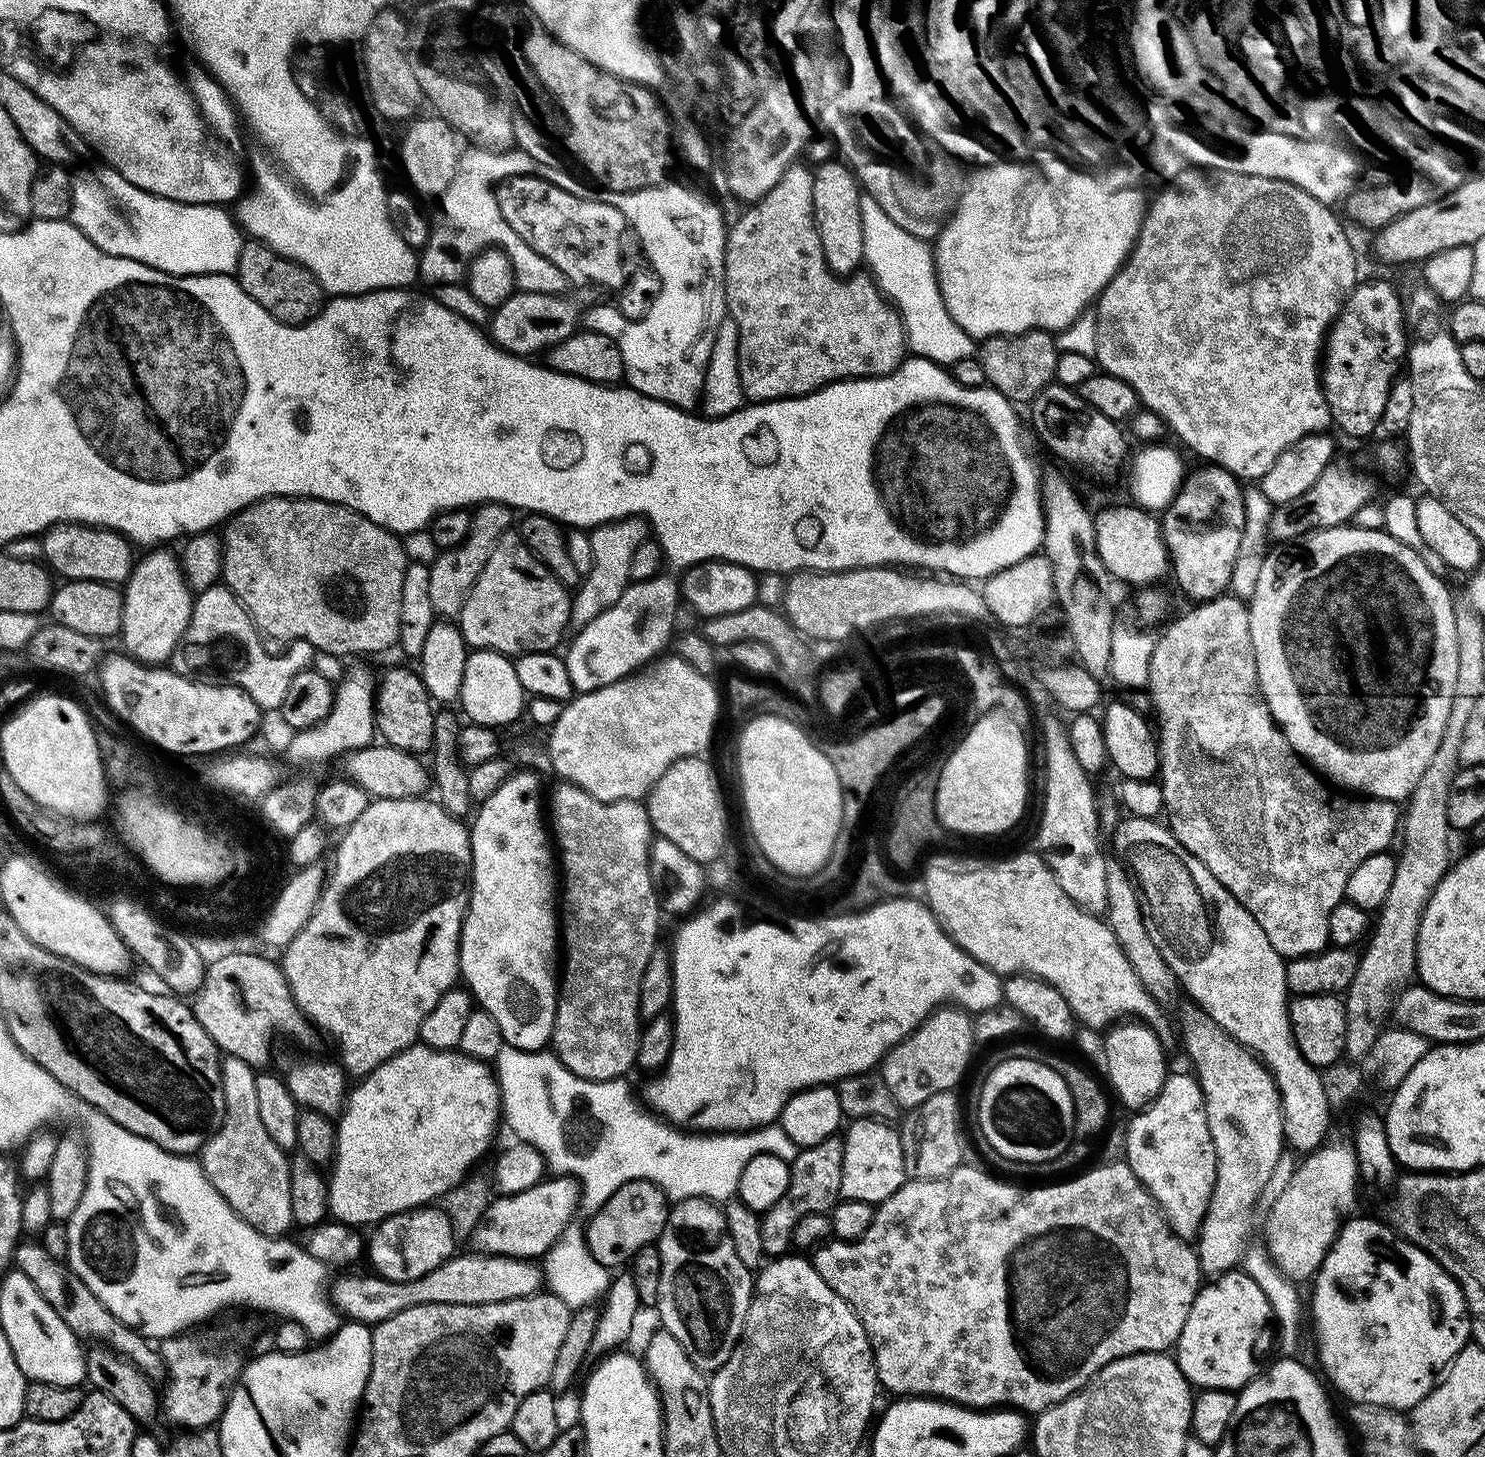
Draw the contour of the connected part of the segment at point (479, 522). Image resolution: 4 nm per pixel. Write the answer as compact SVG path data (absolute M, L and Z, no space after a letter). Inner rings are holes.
M489 502L481 504L471 513L472 521L466 538L457 548L450 548L439 553L440 557L430 564L430 602L434 605L437 617L459 617L462 606L474 586L478 582L478 574L486 566L494 546L513 527L513 509L507 504Z

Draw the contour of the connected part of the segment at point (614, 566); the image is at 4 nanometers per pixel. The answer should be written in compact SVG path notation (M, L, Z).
M629 518L614 520L611 524L599 524L590 532L590 546L594 549L594 570L583 577L582 583L575 589L572 597L572 624L583 626L598 618L618 598L626 594L626 586L630 584L630 561L634 558L634 550L646 539L646 524L643 519Z

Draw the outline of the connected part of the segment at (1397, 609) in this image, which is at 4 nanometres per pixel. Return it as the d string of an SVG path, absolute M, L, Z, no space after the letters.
M1355 526L1317 528L1316 530L1318 534L1312 540L1312 564L1308 564L1308 568L1304 568L1304 572L1300 572L1300 576L1292 576L1292 580L1288 580L1288 584L1284 584L1284 588L1275 588L1272 592L1268 591L1266 587L1257 590L1253 593L1248 604L1250 638L1252 639L1252 649L1256 659L1256 673L1260 683L1260 695L1263 696L1268 704L1268 713L1271 714L1277 729L1282 733L1287 747L1289 749L1293 748L1296 751L1295 755L1307 761L1321 777L1327 778L1329 781L1337 780L1338 783L1345 784L1345 786L1340 785L1345 789L1351 790L1356 794L1363 794L1368 798L1404 802L1412 795L1414 786L1418 786L1418 778L1422 778L1422 770L1426 770L1426 766L1430 766L1430 760L1434 758L1435 751L1438 750L1439 743L1442 741L1442 736L1445 733L1446 718L1450 715L1450 704L1454 702L1454 684L1457 681L1458 669L1458 640L1455 638L1454 597L1452 598L1451 594L1448 593L1447 586L1432 573L1431 566L1423 560L1425 557L1421 553L1415 552L1410 546L1398 542L1389 532L1378 529L1362 529Z

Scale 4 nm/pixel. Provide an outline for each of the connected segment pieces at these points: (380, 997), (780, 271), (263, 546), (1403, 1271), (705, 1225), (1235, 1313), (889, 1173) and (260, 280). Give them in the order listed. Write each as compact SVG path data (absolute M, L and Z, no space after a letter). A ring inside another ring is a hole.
M428 798L373 799L361 816L341 836L344 837L336 848L336 861L332 864L332 872L330 868L324 886L320 889L320 897L317 898L314 910L304 924L304 929L290 941L287 948L283 949L282 967L292 997L295 998L301 1012L321 1033L329 1032L336 1039L336 1044L340 1047L338 1060L344 1072L352 1078L353 1076L363 1078L375 1070L382 1061L396 1056L403 1048L410 1048L417 1043L420 1024L426 1018L426 1014L430 1014L430 1010L434 1010L436 1003L457 983L460 976L460 927L464 925L464 914L468 911L466 885L472 875L472 838L463 819L456 819L437 802L431 799L428 801ZM336 888L340 888L340 908L336 908ZM344 888L372 888L372 892L364 892L364 900L368 900L368 904L364 904L364 920L368 920L368 932L360 928L360 940L356 940L356 944L352 944L352 940L344 940L344 932L348 932L348 928L344 928L344 912L348 912L348 908L344 908L344 896L348 896L348 892L344 892Z
M803 162L790 165L778 178L778 182L759 202L753 203L736 221L731 221L728 237L724 247L724 302L727 315L736 323L738 330L738 370L744 391L745 401L767 402L783 400L790 396L806 396L817 388L825 388L838 380L853 378L871 378L873 376L890 376L906 359L906 341L904 338L904 323L895 304L880 291L871 275L853 274L847 278L837 276L826 266L826 258L822 254L822 242L818 238L816 220L812 216L812 173Z
M270 496L257 500L249 508L243 508L227 521L222 532L224 553L222 554L222 583L240 600L240 605L248 612L256 626L256 631L265 637L273 636L276 640L291 642L305 640L317 652L329 652L332 656L360 656L363 652L384 652L387 648L395 649L398 644L398 610L402 610L402 578L406 578L406 570L410 563L408 552L399 535L387 528L370 522L362 514L331 504L328 500L311 498L293 498L290 496Z
M1358 1216L1349 1219L1341 1227L1335 1242L1332 1243L1332 1248L1324 1256L1320 1269L1316 1271L1310 1284L1312 1287L1312 1332L1316 1335L1316 1352L1320 1355L1320 1368L1328 1375L1327 1383L1329 1385L1332 1383L1352 1404L1411 1410L1418 1406L1418 1402L1422 1402L1422 1398L1426 1398L1426 1394L1430 1394L1430 1390L1436 1387L1442 1370L1447 1369L1456 1355L1463 1350L1465 1344L1469 1343L1468 1306L1457 1277L1443 1268L1427 1250L1413 1244L1411 1240L1407 1240L1384 1220L1382 1222L1371 1220L1368 1216Z
M702 1196L675 1201L658 1247L661 1274L654 1308L660 1311L663 1331L678 1338L701 1372L717 1372L740 1340L754 1287L753 1273L742 1264L731 1241L724 1208Z
M1243 1270L1219 1273L1213 1284L1205 1283L1200 1293L1190 1306L1190 1314L1186 1314L1186 1326L1182 1326L1182 1334L1174 1345L1174 1359L1188 1383L1197 1389L1217 1388L1227 1392L1236 1392L1245 1388L1256 1375L1256 1335L1264 1328L1264 1323L1272 1316L1272 1307L1262 1294L1258 1282L1247 1276Z
M856 1118L851 1121L848 1133L843 1133L841 1197L854 1202L879 1206L904 1184L909 1175L908 1162L904 1159L904 1141L901 1133L892 1129L887 1120Z
M249 239L241 243L234 278L242 290L246 290L246 294L250 294L250 298L254 298L254 302L258 302L258 306L262 306L262 310L266 310L266 314L270 314L280 324L307 324L326 303L326 293L310 270L279 256L259 240Z

